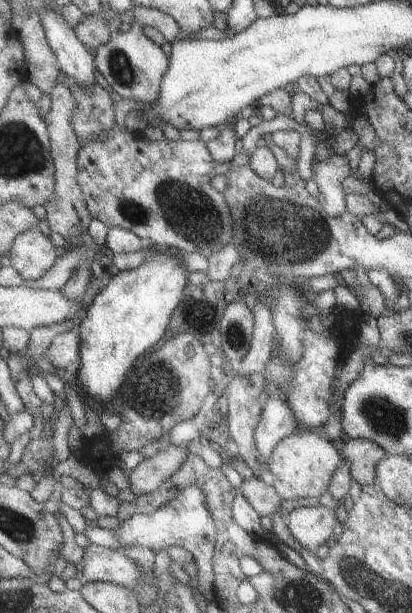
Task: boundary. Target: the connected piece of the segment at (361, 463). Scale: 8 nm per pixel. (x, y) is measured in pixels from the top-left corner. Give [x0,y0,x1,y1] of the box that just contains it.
[339,439,387,486]

